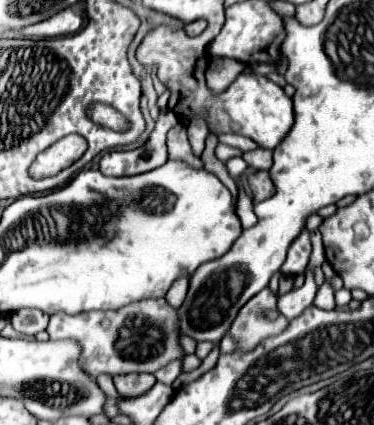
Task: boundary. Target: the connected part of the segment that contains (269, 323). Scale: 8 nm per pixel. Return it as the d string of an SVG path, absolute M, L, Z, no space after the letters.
M264 288L252 296L232 322L230 336L238 340L238 350L248 352L268 336L280 334L288 320L276 308L276 296Z

